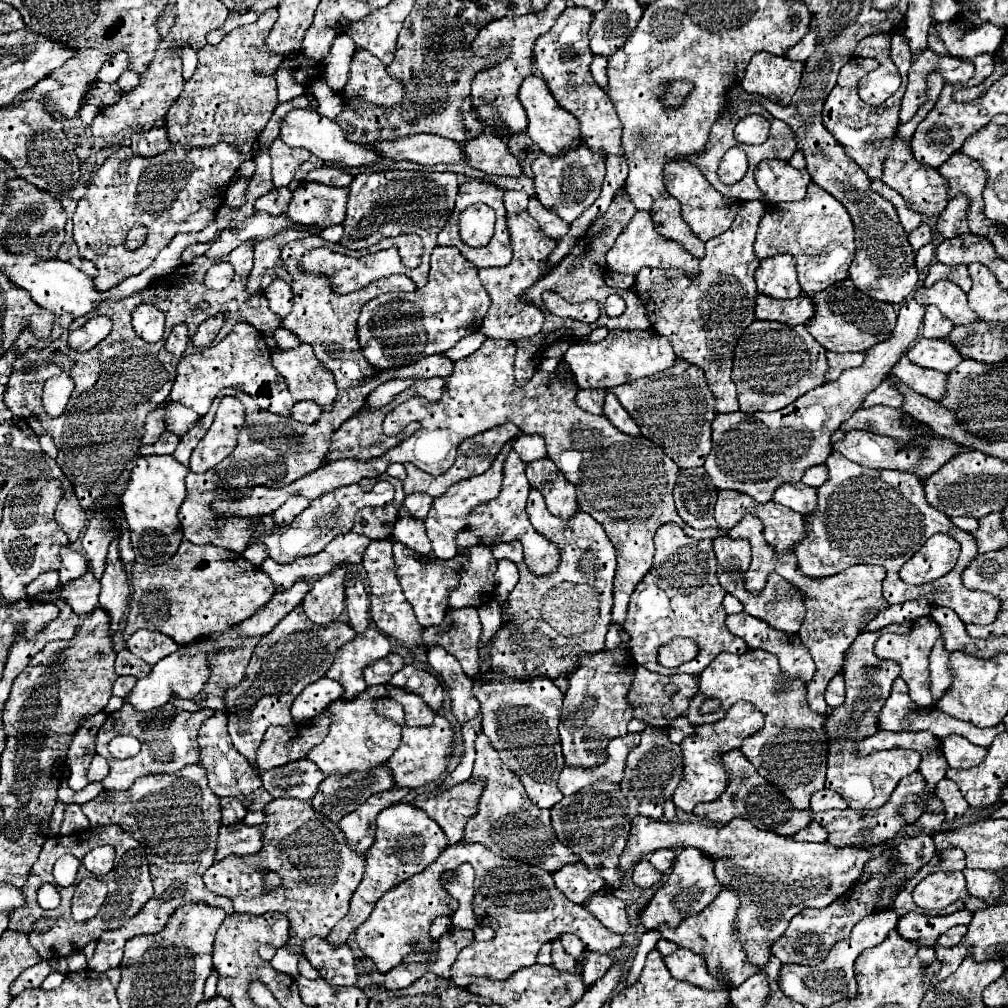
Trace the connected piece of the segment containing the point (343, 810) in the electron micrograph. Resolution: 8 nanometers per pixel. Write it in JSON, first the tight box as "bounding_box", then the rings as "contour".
{"bounding_box":[311,764,395,820],"contour":[[[387,764],[373,766],[365,772],[333,774],[321,782],[317,796],[311,800],[313,808],[331,820],[341,820],[345,814],[357,810],[369,796],[391,790],[395,786]]]}

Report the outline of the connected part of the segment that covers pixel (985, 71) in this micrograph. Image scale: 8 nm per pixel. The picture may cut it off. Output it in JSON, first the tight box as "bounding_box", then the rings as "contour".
{"bounding_box":[967,54,993,86],"contour":[[[989,54],[975,56],[973,64],[975,64],[975,76],[967,82],[967,86],[977,86],[983,78],[987,78],[993,72],[993,56],[989,56]]]}

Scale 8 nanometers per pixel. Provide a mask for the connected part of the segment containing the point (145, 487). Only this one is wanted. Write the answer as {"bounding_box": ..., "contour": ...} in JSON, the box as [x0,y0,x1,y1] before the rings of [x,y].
{"bounding_box":[121,456,185,566],"contour":[[[139,456],[125,492],[121,494],[121,508],[131,530],[131,544],[135,550],[135,560],[149,566],[159,566],[169,562],[173,552],[177,552],[183,532],[177,520],[177,508],[185,498],[185,466],[173,456]]]}

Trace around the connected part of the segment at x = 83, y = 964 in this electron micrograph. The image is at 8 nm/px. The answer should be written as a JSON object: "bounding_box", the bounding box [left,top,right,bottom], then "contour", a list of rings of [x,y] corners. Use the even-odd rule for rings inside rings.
{"bounding_box":[67,950,87,972],"contour":[[[71,950],[71,954],[67,956],[67,966],[69,966],[69,972],[85,970],[87,968],[87,960],[85,960],[83,950]]]}

